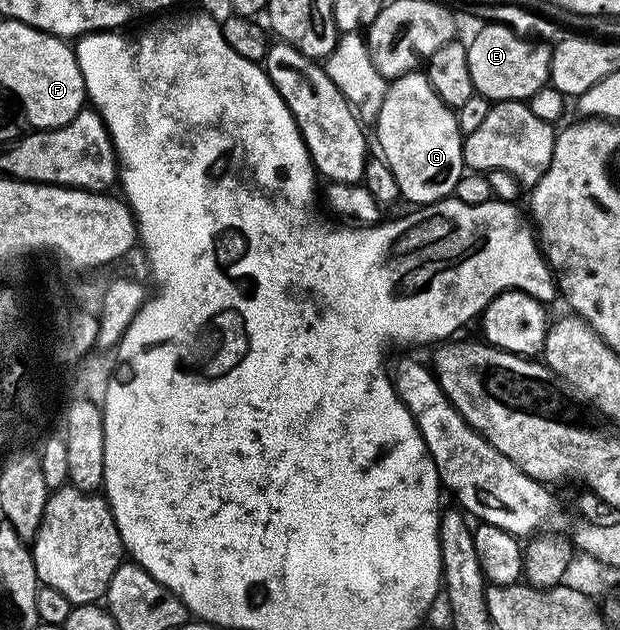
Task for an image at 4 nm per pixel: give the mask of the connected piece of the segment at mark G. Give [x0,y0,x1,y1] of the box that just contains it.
[375,71,467,206]

